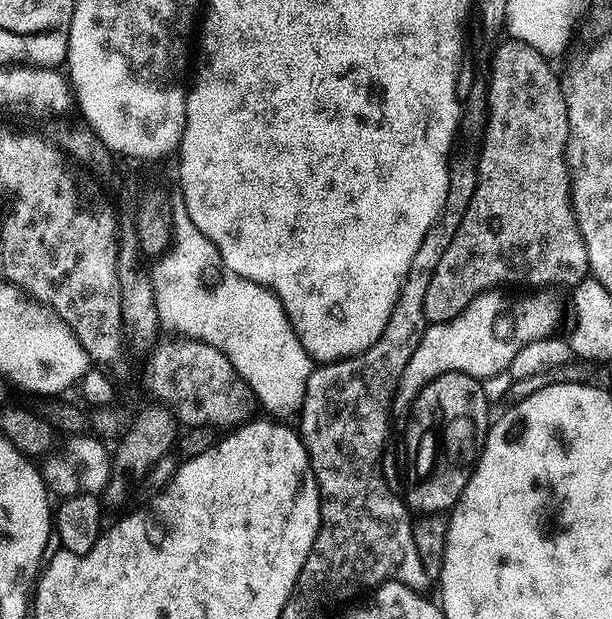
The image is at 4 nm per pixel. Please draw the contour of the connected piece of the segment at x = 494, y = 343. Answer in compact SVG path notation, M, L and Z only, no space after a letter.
M500 290L484 292L462 314L454 317L450 322L428 324L425 327L422 342L418 342L418 350L414 350L410 362L406 362L406 370L402 370L402 378L398 378L398 386L392 396L393 413L407 413L420 391L442 374L461 372L477 378L496 376L501 372L507 372L510 362L514 362L514 357L518 354L518 350L522 350L522 346L553 335L556 323L560 320L560 308L548 297L551 295L528 294L532 296L520 296L515 300L514 297L503 296L502 293L503 291Z

